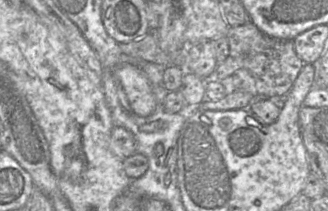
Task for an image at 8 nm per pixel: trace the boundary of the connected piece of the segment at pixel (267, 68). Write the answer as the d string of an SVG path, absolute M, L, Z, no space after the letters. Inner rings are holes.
M253 23L232 26L226 33L229 43L227 58L217 65L211 79L223 80L238 69L247 69L255 80L255 92L260 97L284 97L291 89L305 64L296 54L293 40L271 37Z

